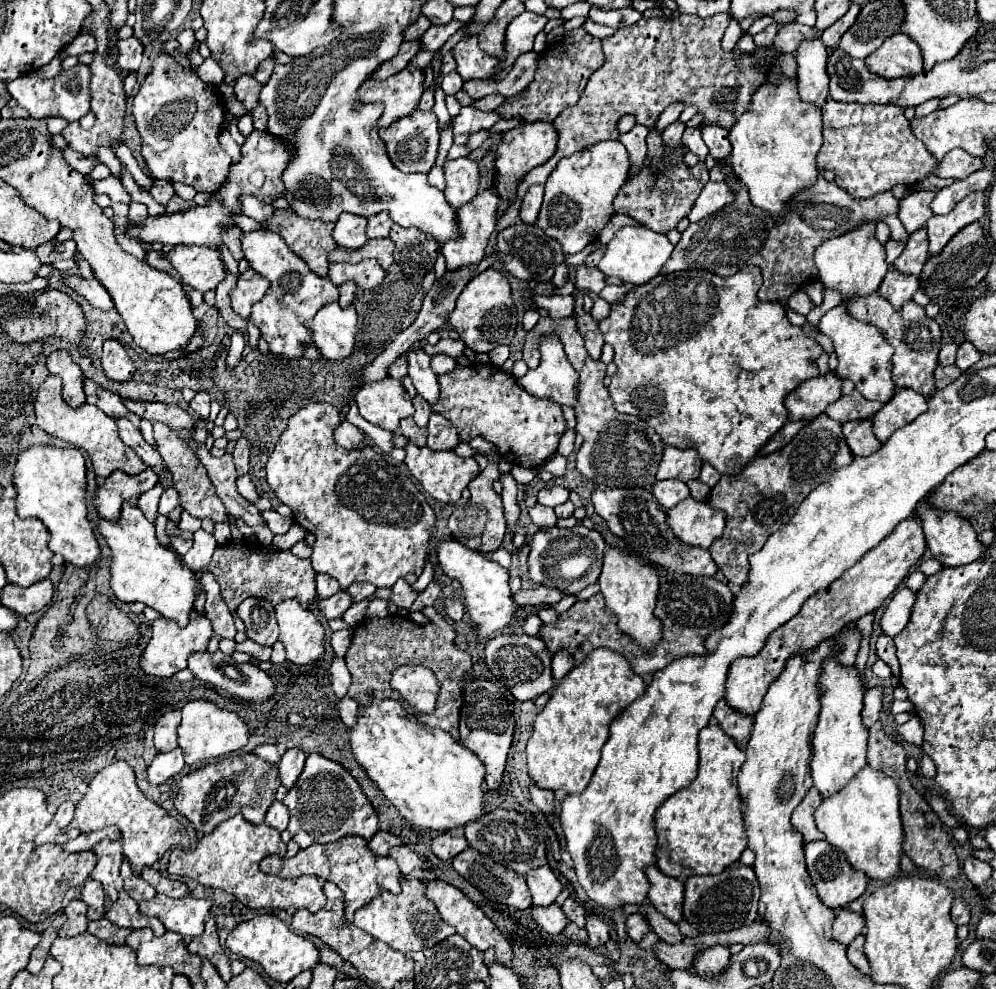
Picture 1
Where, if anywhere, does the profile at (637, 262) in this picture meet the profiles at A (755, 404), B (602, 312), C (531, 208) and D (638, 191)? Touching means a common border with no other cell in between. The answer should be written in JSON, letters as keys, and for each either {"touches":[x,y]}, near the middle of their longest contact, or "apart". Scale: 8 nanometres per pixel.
{"A":{"touches":[647,281]},"B":"apart","C":"apart","D":{"touches":[651,229]}}

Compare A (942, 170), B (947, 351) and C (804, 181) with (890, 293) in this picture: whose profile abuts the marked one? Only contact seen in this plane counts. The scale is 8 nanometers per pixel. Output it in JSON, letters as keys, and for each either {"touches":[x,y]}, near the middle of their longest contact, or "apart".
{"A":"apart","B":"apart","C":"apart"}

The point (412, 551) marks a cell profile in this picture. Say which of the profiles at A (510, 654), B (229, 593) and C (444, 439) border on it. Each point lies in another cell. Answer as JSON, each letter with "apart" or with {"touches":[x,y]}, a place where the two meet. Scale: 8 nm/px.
{"A":"apart","B":{"touches":[312,566]},"C":"apart"}

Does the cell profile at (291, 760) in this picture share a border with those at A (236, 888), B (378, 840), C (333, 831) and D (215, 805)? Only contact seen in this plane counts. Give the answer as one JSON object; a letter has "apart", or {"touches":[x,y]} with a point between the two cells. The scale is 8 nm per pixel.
{"A":"apart","B":"apart","C":{"touches":[299,773]},"D":{"touches":[278,775]}}

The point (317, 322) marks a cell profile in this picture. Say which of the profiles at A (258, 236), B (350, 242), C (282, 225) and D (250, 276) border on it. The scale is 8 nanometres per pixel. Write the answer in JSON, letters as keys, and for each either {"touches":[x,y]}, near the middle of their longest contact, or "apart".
{"A":{"touches":[313,316]},"B":"apart","C":"apart","D":"apart"}

